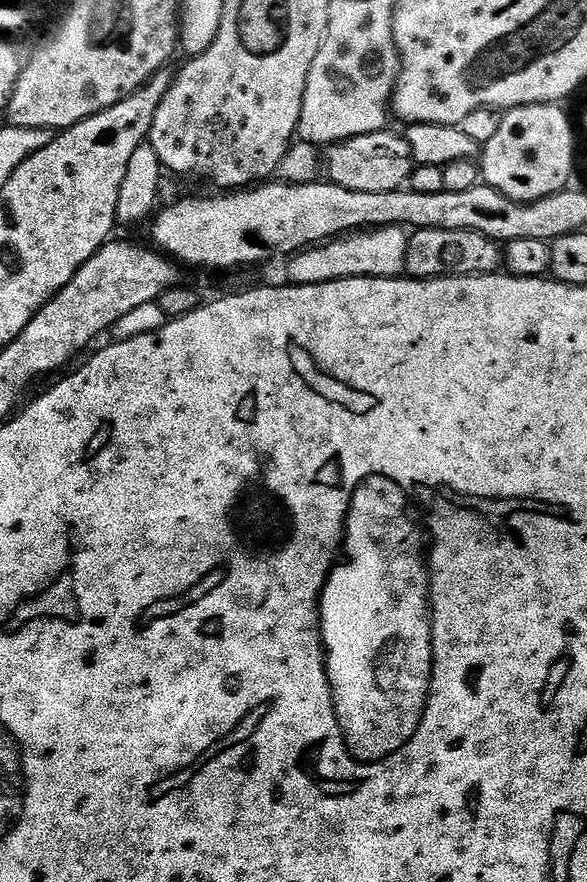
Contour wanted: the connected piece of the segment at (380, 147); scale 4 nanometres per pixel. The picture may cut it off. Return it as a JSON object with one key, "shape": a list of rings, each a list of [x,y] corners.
{"shape":[[[385,130],[374,134],[362,134],[358,138],[350,138],[340,144],[331,145],[322,156],[323,171],[325,173],[328,171],[327,179],[346,190],[362,190],[366,194],[378,194],[386,190],[403,189],[407,185],[404,183],[412,176],[412,168],[414,169],[412,150],[407,139],[401,133],[399,136],[398,133],[392,131]]]}

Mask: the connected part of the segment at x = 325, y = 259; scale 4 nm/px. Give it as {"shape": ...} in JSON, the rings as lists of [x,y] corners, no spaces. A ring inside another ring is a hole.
{"shape":[[[403,227],[357,230],[297,252],[287,261],[288,284],[325,284],[350,278],[400,278],[405,275],[409,233]]]}

